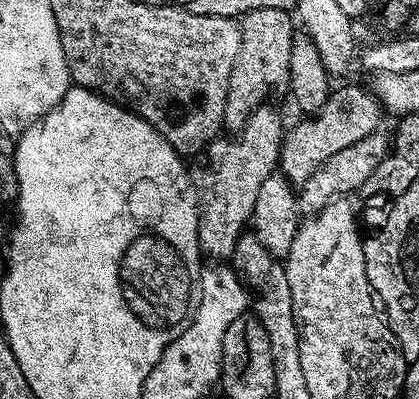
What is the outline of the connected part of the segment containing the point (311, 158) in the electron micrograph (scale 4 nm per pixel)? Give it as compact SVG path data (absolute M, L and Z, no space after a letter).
M340 86L329 93L326 104L317 114L305 117L296 127L289 129L283 137L280 148L279 173L293 187L304 185L310 176L330 156L342 152L342 148L350 148L350 144L358 144L358 140L366 140L366 136L377 133L380 127L380 114L382 107L371 89L360 86Z

